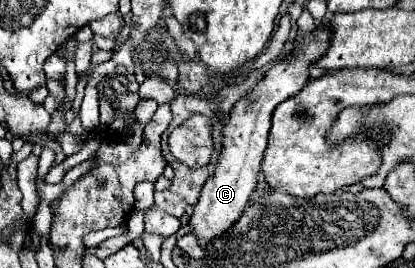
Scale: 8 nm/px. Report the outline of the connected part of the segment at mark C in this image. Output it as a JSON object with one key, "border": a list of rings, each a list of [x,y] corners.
{"border":[[[313,31],[303,39],[303,47],[297,55],[291,55],[285,61],[275,63],[267,71],[263,81],[251,93],[247,93],[243,101],[235,103],[235,109],[231,111],[231,117],[223,129],[223,151],[217,169],[203,185],[199,203],[193,207],[193,215],[187,223],[189,233],[197,237],[201,247],[227,233],[241,217],[259,181],[261,161],[271,129],[271,115],[279,103],[303,89],[303,85],[309,81],[309,65],[311,61],[315,61],[315,57],[319,57],[319,53],[323,53],[323,49],[327,49],[327,33]]]}

